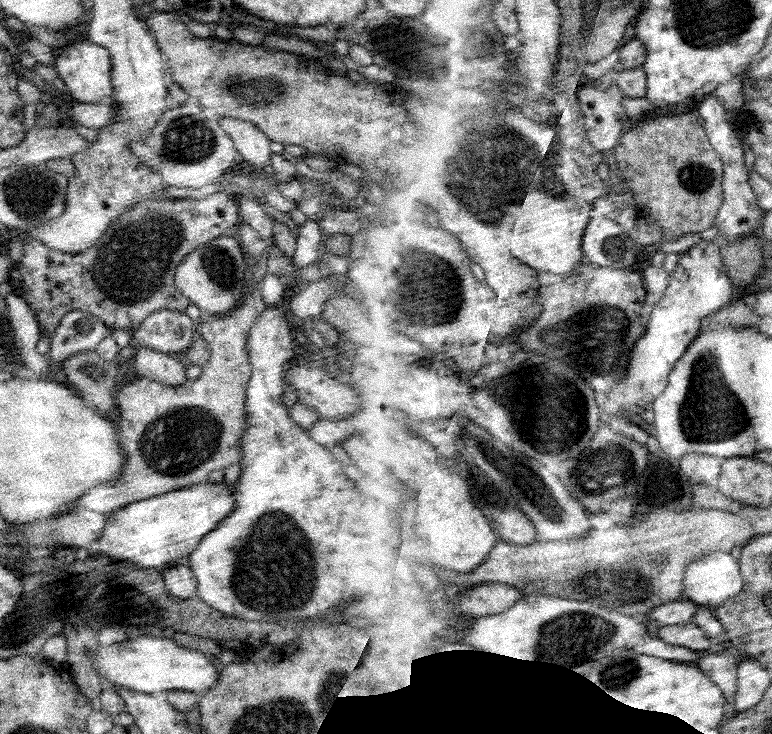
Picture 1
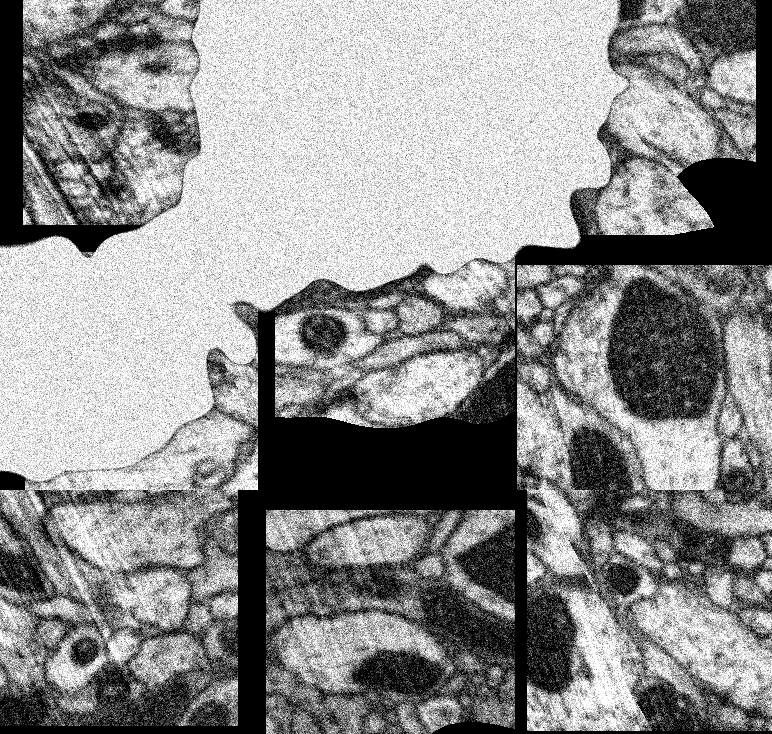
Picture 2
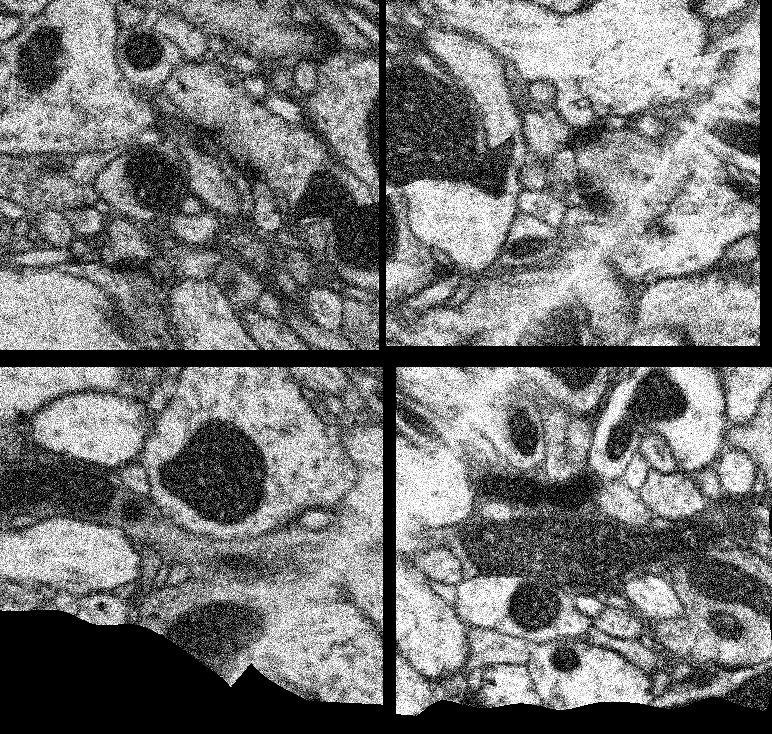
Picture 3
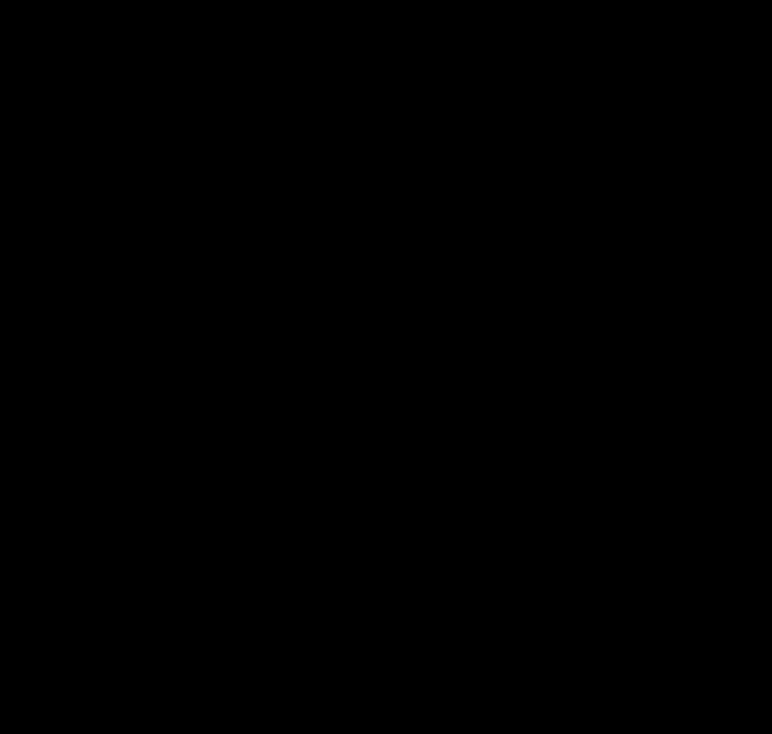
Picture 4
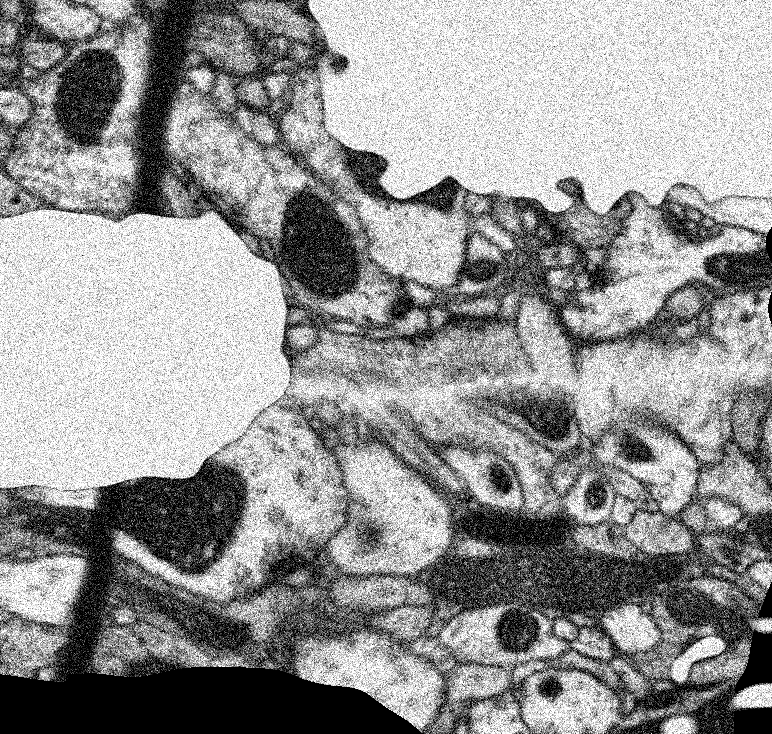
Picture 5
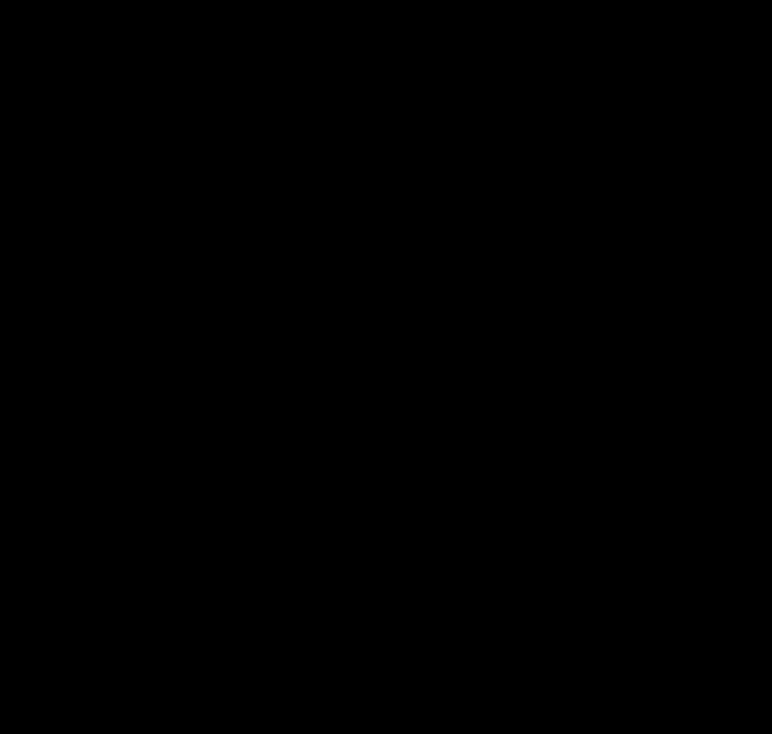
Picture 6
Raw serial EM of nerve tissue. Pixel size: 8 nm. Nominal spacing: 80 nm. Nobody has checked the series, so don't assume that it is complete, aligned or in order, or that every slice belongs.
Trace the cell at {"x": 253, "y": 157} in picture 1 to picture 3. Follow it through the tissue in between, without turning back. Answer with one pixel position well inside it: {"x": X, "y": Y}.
{"x": 196, "y": 44}

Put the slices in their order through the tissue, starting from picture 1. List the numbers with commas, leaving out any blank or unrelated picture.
1, 3, 5, 2

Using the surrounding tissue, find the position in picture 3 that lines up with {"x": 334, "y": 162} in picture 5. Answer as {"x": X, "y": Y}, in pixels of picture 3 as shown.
{"x": 356, "y": 144}

